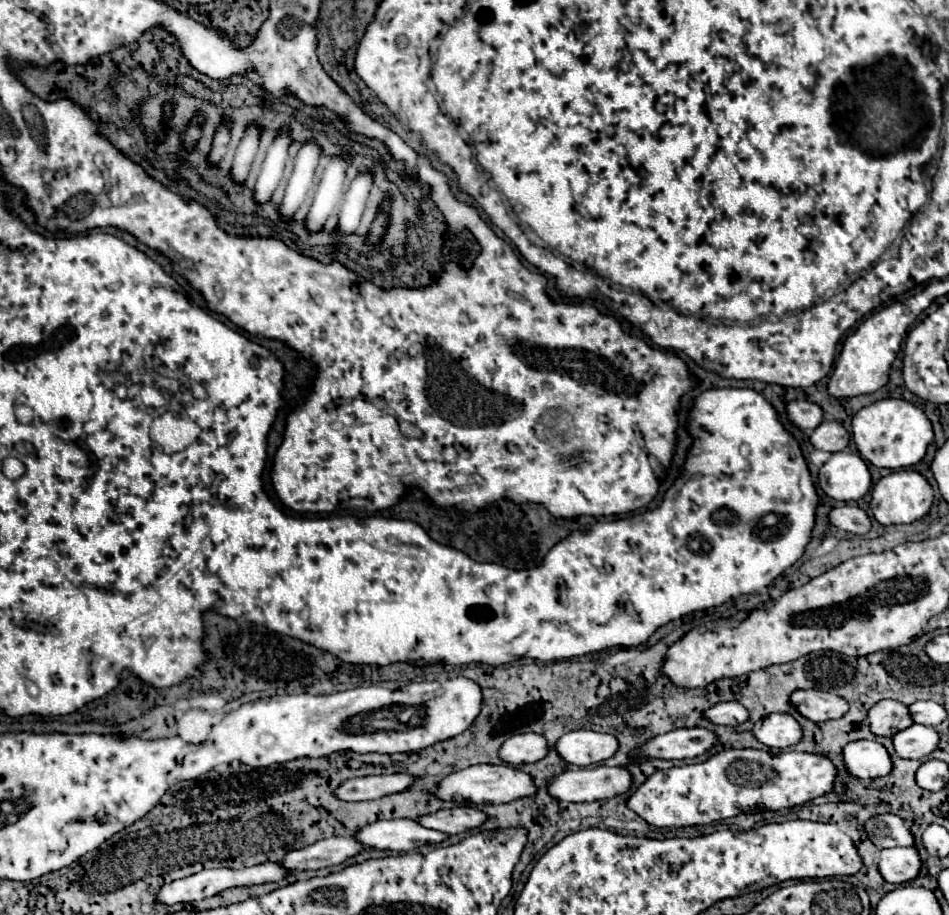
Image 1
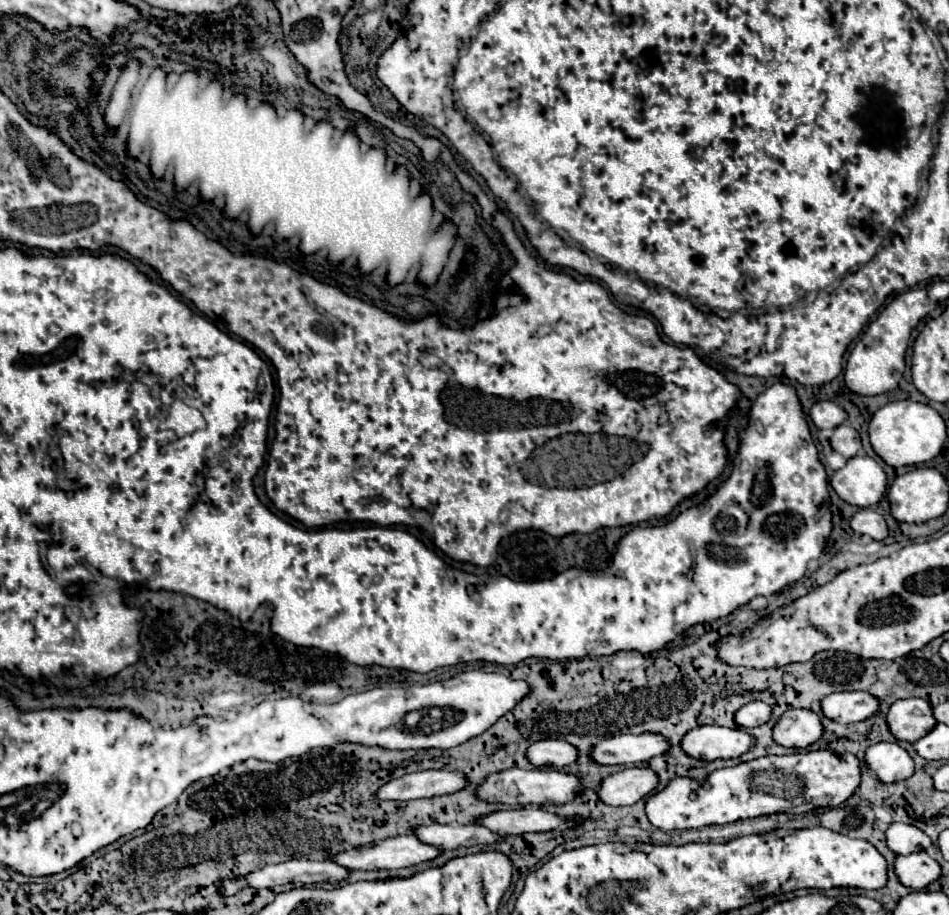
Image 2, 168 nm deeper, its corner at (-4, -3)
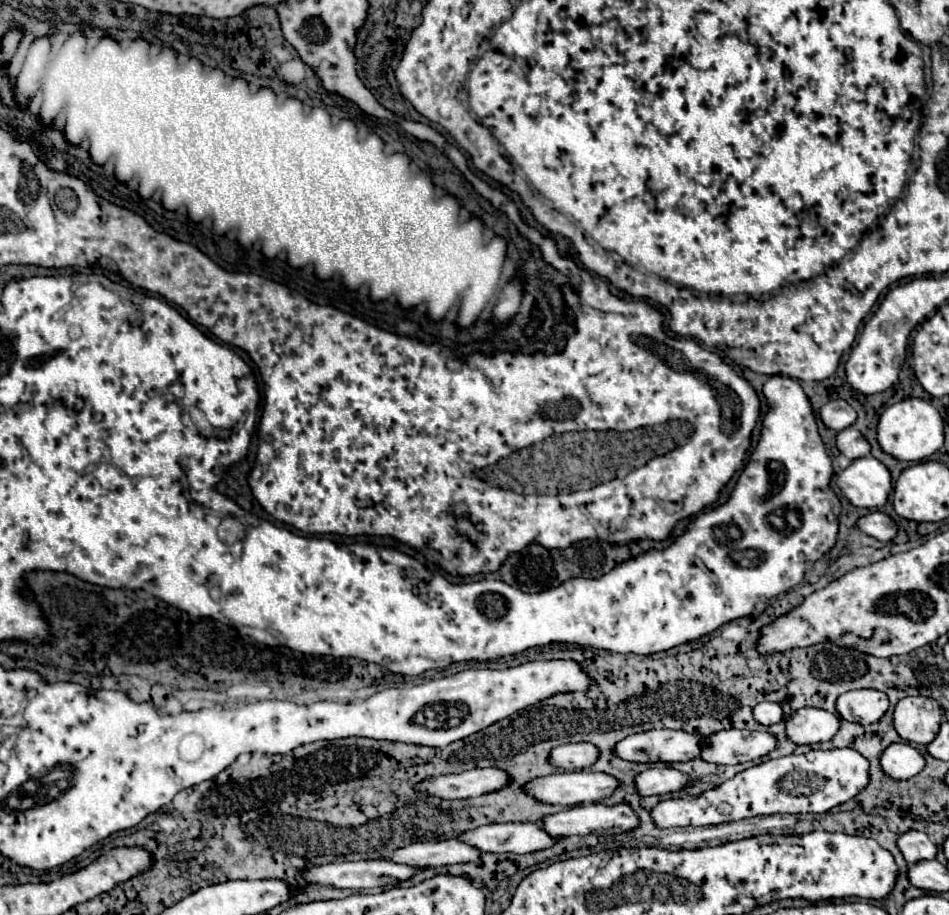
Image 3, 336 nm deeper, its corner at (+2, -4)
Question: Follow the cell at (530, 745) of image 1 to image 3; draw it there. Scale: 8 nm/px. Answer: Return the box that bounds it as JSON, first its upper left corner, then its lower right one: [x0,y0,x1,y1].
[549,742,599,770]

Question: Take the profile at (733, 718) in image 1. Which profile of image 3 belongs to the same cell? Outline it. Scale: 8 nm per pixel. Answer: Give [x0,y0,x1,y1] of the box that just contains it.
[753,702,783,726]

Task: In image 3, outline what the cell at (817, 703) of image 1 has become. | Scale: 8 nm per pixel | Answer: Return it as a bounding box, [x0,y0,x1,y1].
[835,690,889,724]

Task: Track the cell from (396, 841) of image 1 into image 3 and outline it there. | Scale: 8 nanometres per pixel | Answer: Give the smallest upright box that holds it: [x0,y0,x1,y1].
[459,822,557,854]

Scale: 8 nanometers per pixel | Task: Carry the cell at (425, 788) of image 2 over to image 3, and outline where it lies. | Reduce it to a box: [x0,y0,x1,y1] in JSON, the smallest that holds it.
[415,768,509,800]

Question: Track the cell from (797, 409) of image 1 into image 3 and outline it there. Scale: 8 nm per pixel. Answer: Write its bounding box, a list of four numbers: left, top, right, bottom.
[819,400,857,432]

